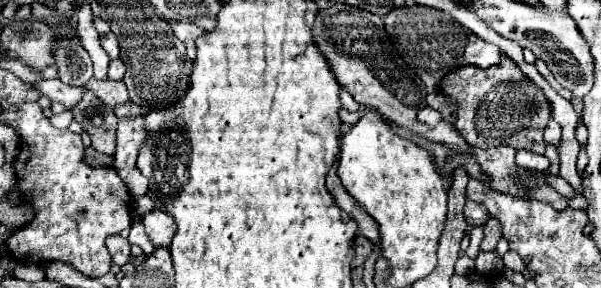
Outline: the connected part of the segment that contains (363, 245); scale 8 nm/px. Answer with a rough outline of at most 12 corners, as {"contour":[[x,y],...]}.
{"contour":[[365,236],[355,238],[353,268],[363,266],[373,246]]}

